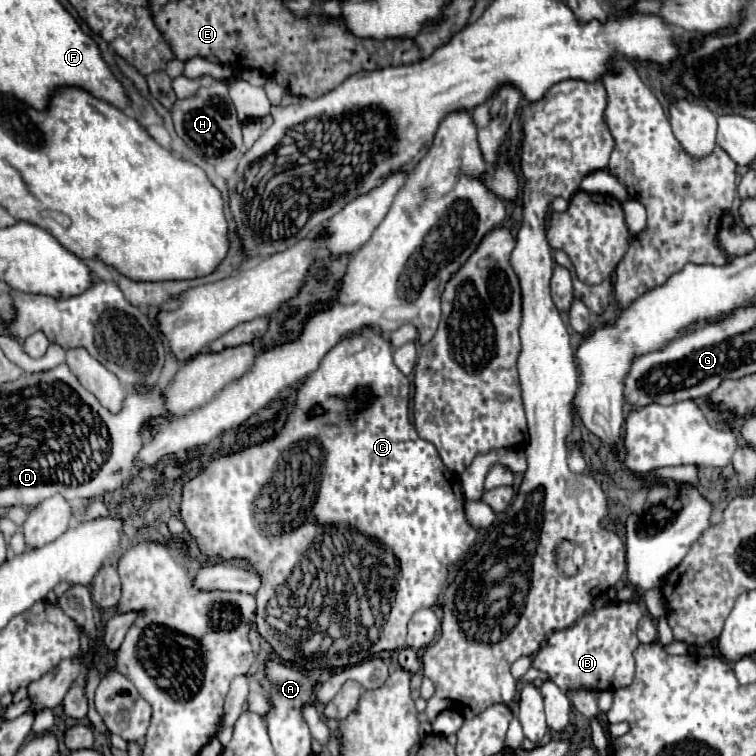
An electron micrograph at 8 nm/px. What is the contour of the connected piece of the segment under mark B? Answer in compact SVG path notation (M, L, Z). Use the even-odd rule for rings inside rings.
M636 600L594 608L574 626L550 634L546 644L534 656L534 668L548 674L564 692L578 688L598 692L624 688L634 678L634 650L640 644L636 638L636 626L642 616L644 610Z

